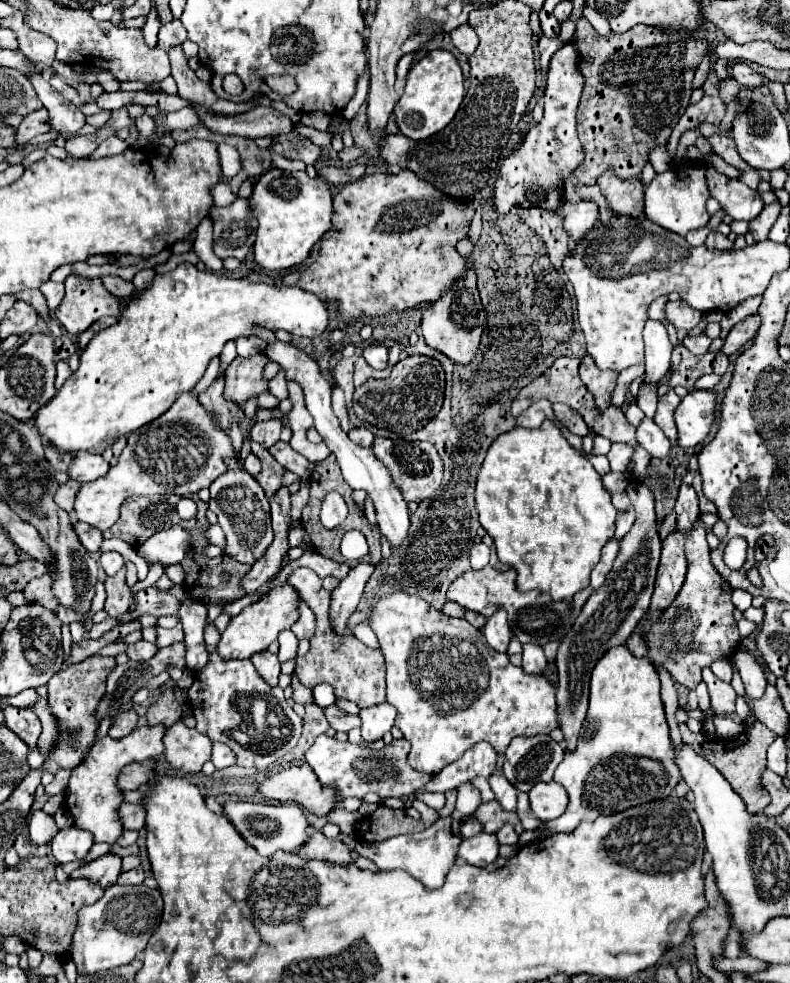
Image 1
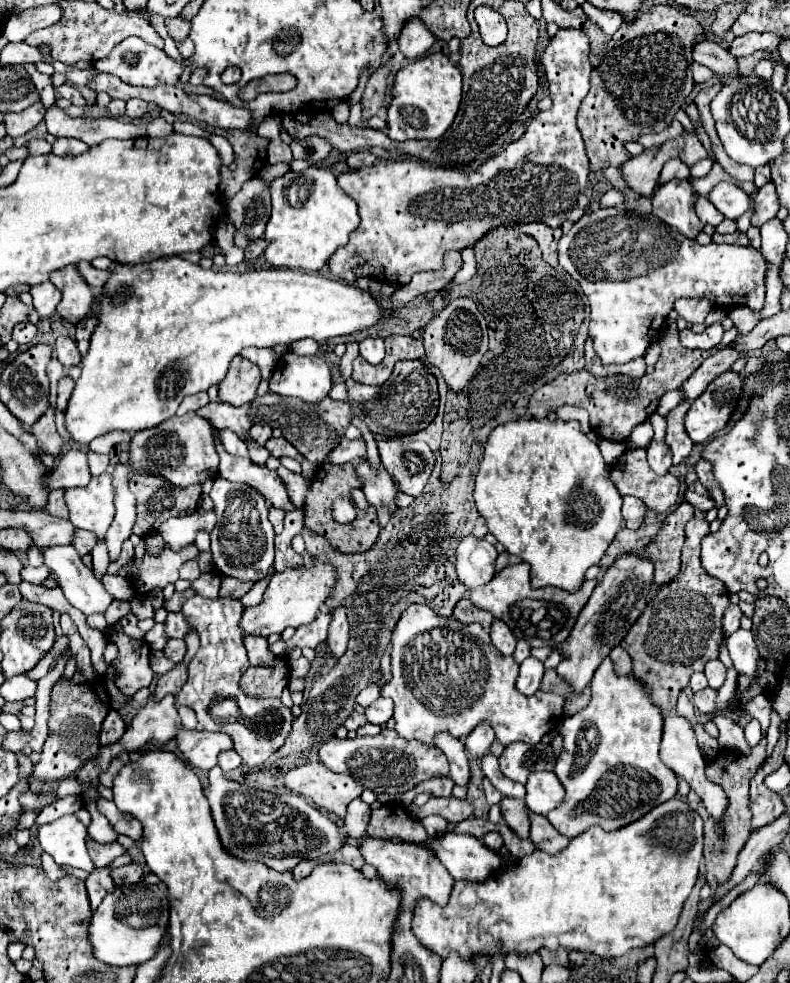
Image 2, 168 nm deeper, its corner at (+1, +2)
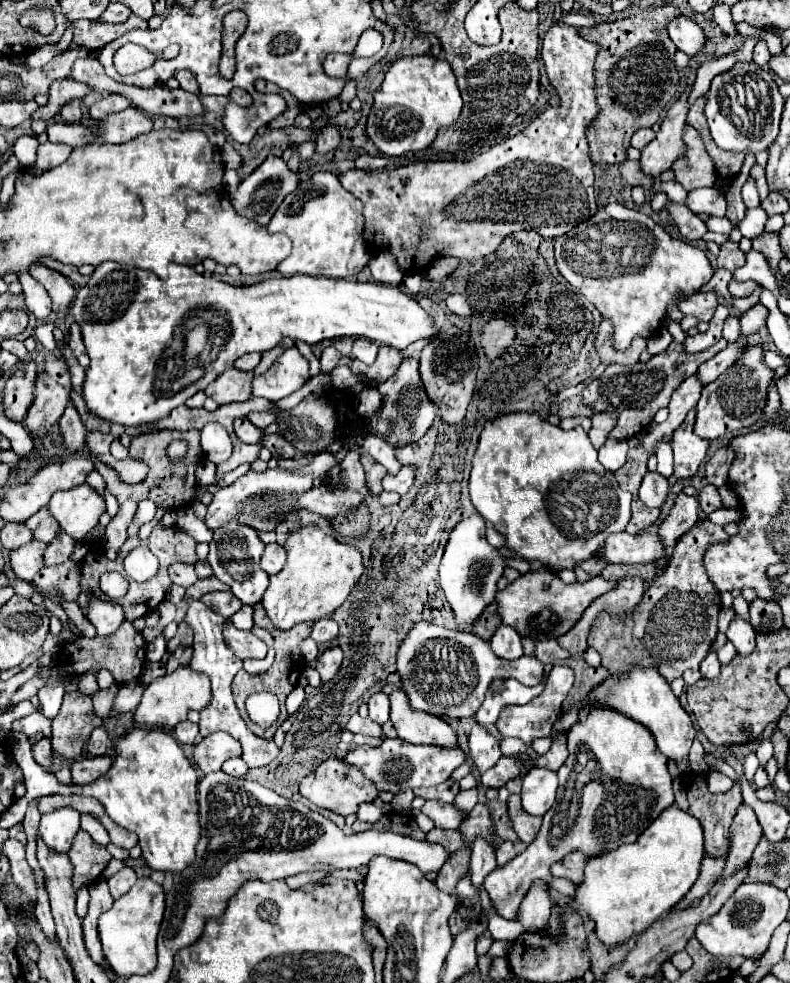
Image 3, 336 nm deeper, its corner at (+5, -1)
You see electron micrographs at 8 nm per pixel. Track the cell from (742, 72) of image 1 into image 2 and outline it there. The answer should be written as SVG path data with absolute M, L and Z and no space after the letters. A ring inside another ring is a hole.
M699 39L697 47L693 47L693 59L709 67L719 77L739 77L737 59L729 55L727 49L717 45L713 39Z

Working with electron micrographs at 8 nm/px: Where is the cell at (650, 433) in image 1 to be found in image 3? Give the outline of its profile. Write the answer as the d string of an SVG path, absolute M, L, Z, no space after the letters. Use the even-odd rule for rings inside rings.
M649 472L643 478L643 484L639 488L639 498L649 506L649 508L661 508L665 498L669 494L669 482L667 478L661 478L661 474Z

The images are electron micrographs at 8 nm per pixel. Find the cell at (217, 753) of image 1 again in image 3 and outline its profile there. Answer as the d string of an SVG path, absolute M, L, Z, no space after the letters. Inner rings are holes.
M231 758L229 762L223 764L223 772L231 774L231 776L245 776L247 774L247 764L243 762L243 758Z

